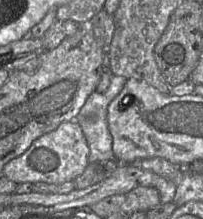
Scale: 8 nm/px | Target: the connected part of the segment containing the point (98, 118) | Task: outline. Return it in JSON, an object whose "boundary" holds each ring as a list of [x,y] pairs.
{"boundary":[[[113,75],[108,89],[104,93],[96,90],[92,92],[75,118],[87,140],[89,163],[115,159],[107,110],[109,103],[121,92],[126,81],[123,76]]]}

